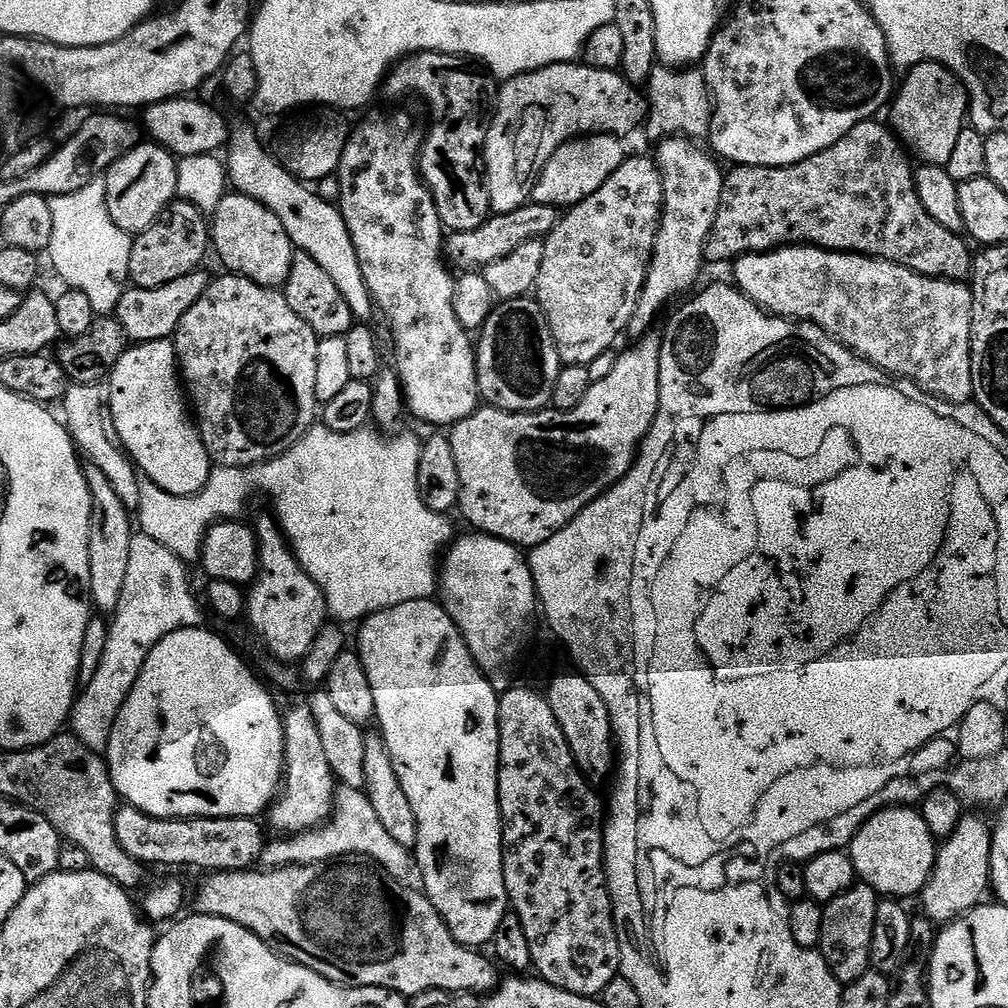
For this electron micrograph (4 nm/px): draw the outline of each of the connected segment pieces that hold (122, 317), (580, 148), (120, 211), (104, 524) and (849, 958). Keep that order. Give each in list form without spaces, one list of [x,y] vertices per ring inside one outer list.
[[[197,270],[186,274],[186,278],[177,278],[166,286],[158,286],[154,290],[129,287],[122,294],[122,298],[116,307],[114,318],[122,326],[125,337],[133,345],[166,340],[176,335],[176,327],[182,322],[186,310],[206,294],[210,283],[210,276],[204,270]]]
[[[603,134],[578,136],[574,140],[567,140],[540,172],[536,184],[532,187],[531,203],[567,210],[590,198],[594,190],[602,190],[602,182],[606,182],[606,178],[610,178],[610,174],[614,174],[614,170],[618,170],[618,166],[622,166],[622,162],[628,159],[630,152],[629,149],[624,149],[624,144],[621,137]]]
[[[141,142],[108,167],[103,177],[106,186],[106,206],[114,226],[129,234],[145,232],[177,199],[179,163],[167,148],[155,142]]]
[[[91,466],[84,468],[92,499],[92,521],[90,522],[90,594],[92,603],[101,613],[115,613],[122,598],[122,586],[126,586],[126,570],[130,563],[130,546],[134,535],[134,520],[130,509],[118,498],[110,478],[102,470]]]
[[[863,882],[853,884],[850,890],[838,894],[838,898],[824,904],[822,938],[818,951],[824,956],[834,978],[839,980],[841,985],[854,982],[870,971],[874,918],[878,914],[879,905],[878,893]]]

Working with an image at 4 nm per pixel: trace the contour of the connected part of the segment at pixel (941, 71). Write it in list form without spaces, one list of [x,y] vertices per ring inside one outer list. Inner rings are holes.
[[[916,64],[907,69],[904,85],[899,85],[890,104],[890,127],[900,137],[901,144],[921,165],[946,166],[950,153],[958,143],[958,134],[966,126],[970,116],[968,93],[960,79],[940,64]]]

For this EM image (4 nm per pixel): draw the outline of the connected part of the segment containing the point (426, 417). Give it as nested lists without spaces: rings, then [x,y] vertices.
[[[396,112],[393,116],[372,116],[369,120],[361,122],[357,128],[353,127],[350,132],[348,145],[344,147],[344,153],[340,159],[338,169],[338,177],[340,176],[340,200],[338,199],[338,207],[342,218],[346,222],[346,230],[350,230],[350,238],[354,242],[354,254],[358,254],[358,266],[362,266],[362,278],[366,278],[366,286],[372,294],[373,303],[376,305],[377,311],[384,314],[385,320],[388,322],[388,328],[392,331],[392,338],[395,346],[398,348],[398,360],[402,364],[400,370],[401,387],[405,392],[405,403],[409,413],[412,412],[424,424],[437,424],[437,429],[444,430],[453,424],[462,422],[466,418],[470,418],[470,414],[474,414],[478,405],[481,403],[480,387],[476,381],[476,350],[474,340],[470,337],[469,329],[462,326],[462,322],[458,322],[458,318],[454,314],[454,272],[446,263],[444,254],[444,245],[446,243],[446,229],[443,222],[440,221],[440,215],[436,209],[436,203],[432,197],[432,191],[428,185],[424,183],[420,175],[420,153],[422,151],[422,132],[412,128],[412,120],[404,112]]]

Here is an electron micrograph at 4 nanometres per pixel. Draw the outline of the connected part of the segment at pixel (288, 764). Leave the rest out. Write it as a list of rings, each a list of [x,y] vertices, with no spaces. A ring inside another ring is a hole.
[[[307,703],[292,708],[283,713],[284,721],[284,778],[282,791],[277,795],[271,809],[272,824],[280,834],[295,834],[308,832],[317,827],[331,813],[336,802],[338,781],[330,770],[330,761],[326,758],[326,749],[322,746],[322,737],[318,734],[318,722],[314,722],[314,714]]]

